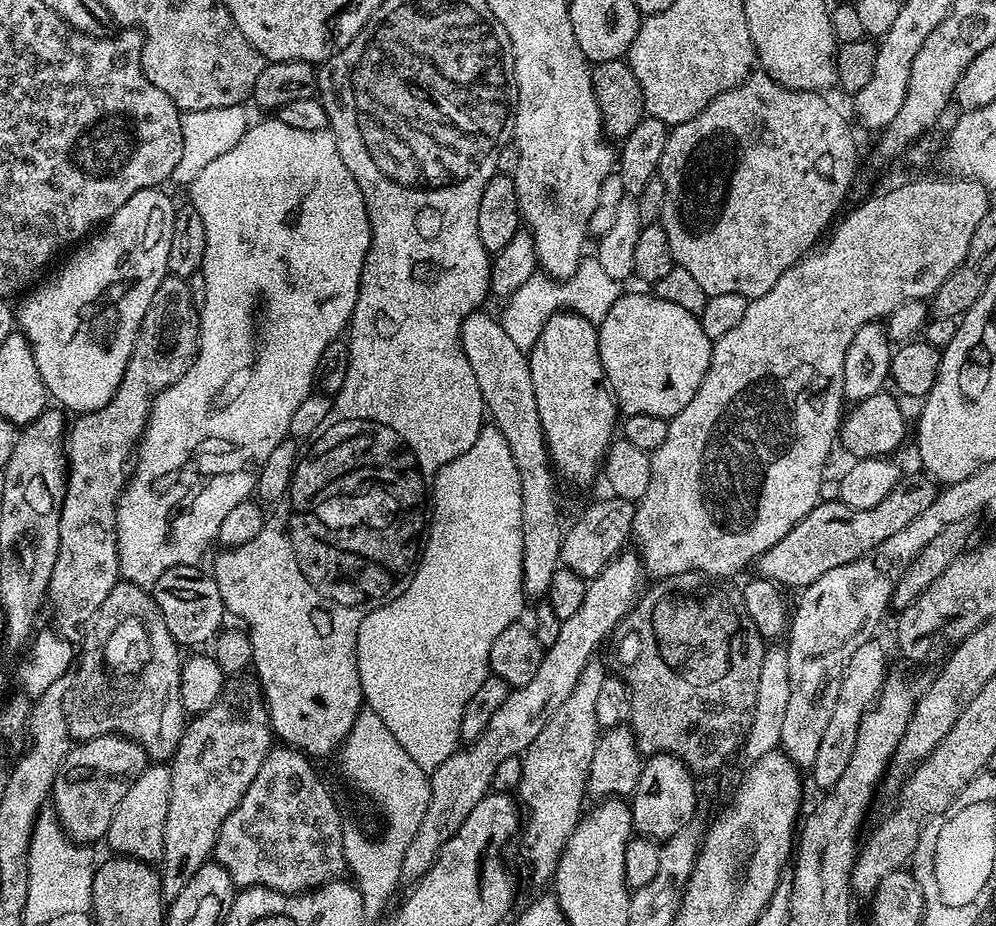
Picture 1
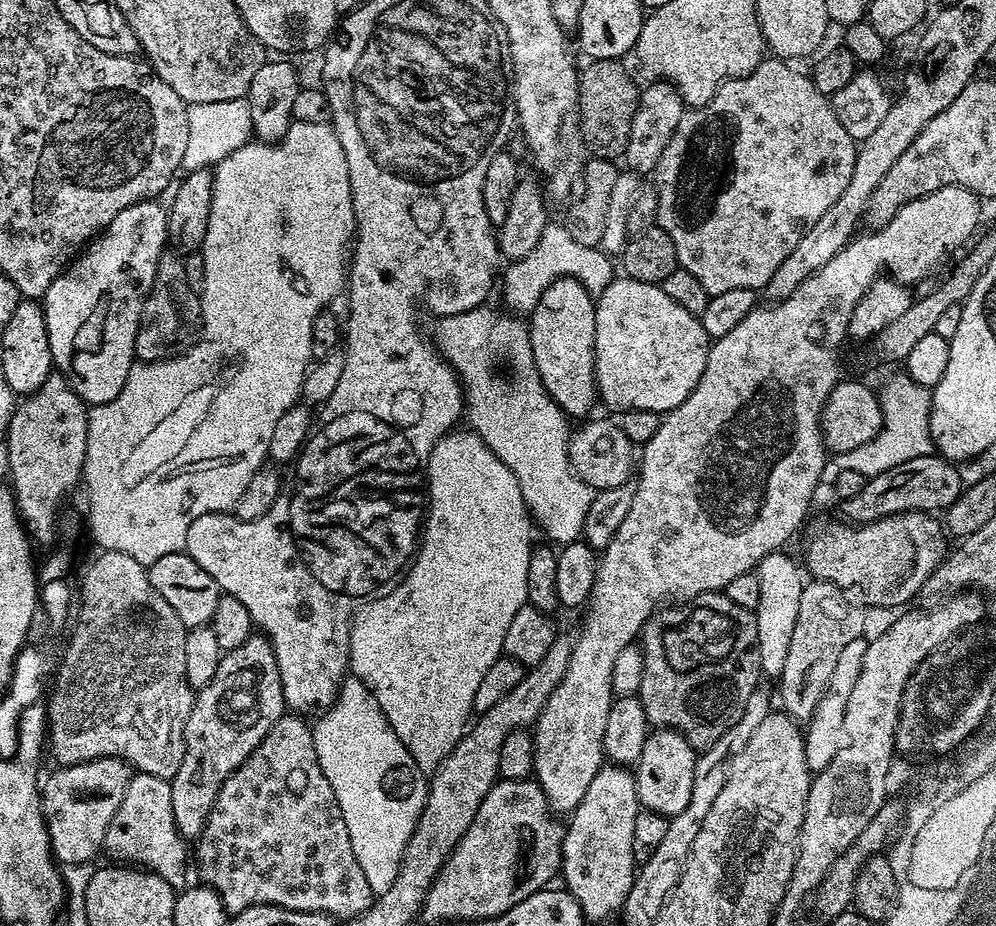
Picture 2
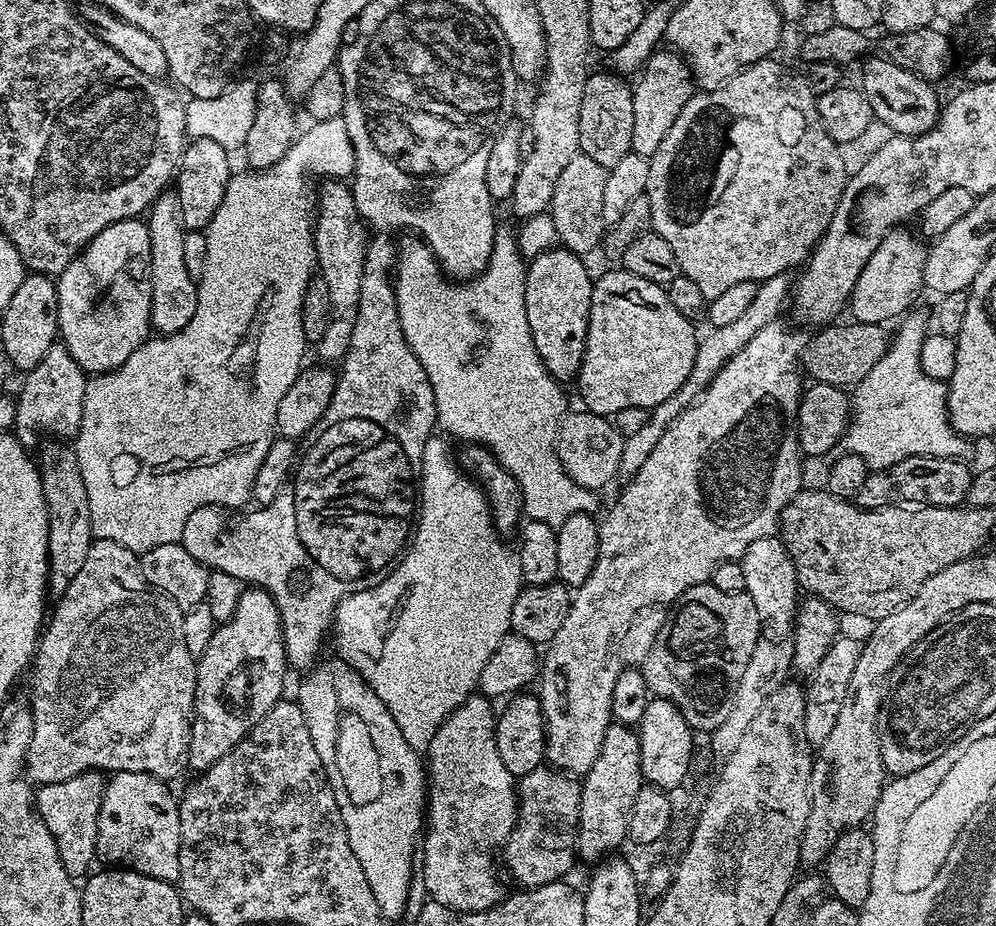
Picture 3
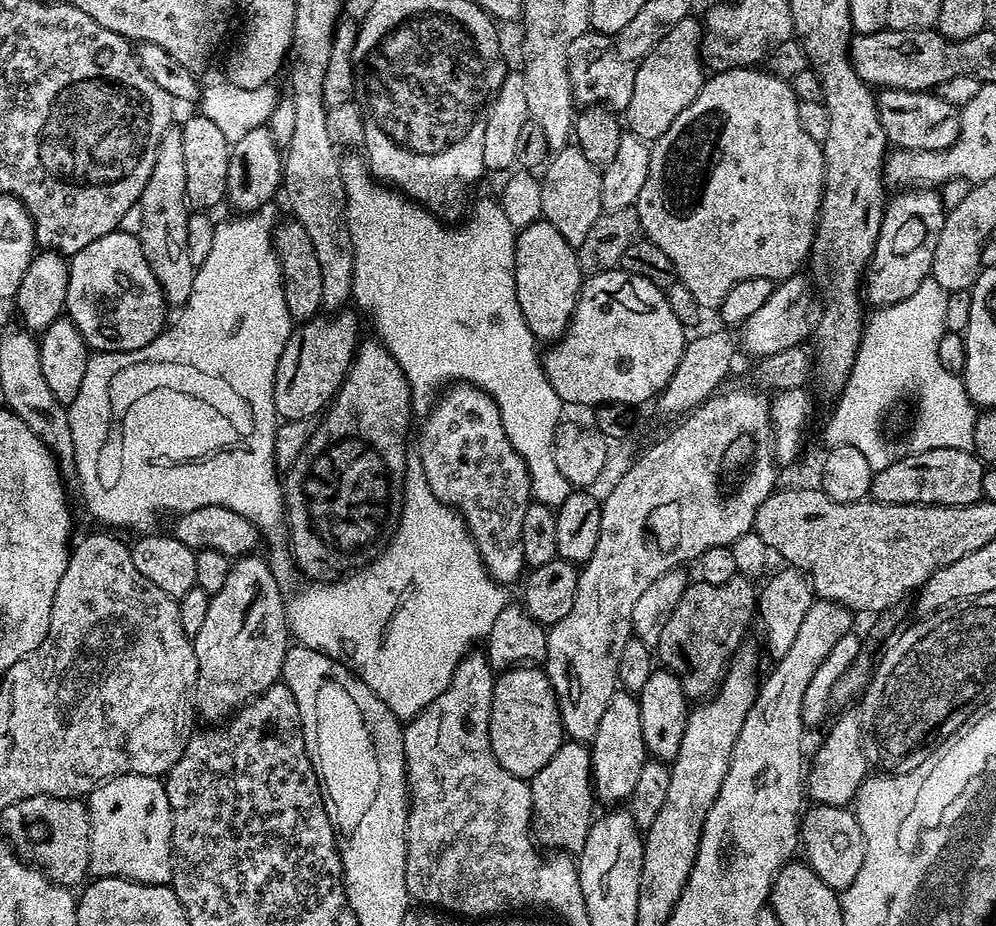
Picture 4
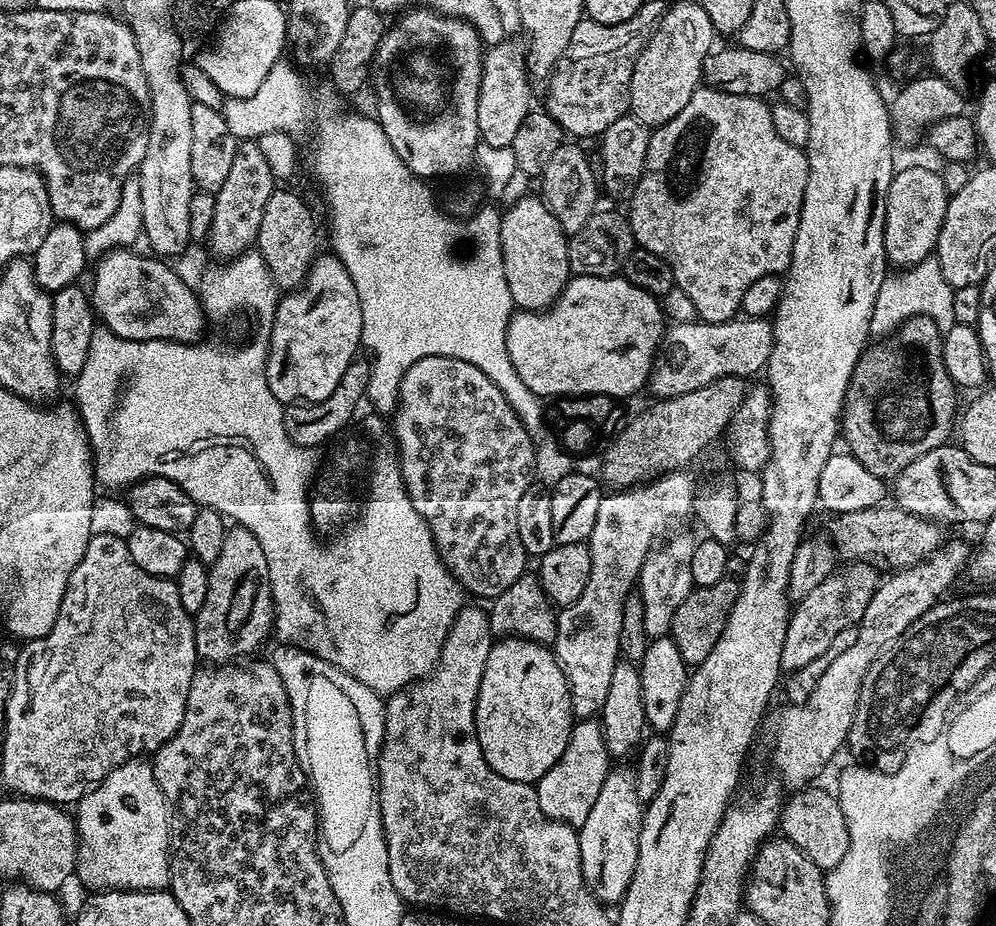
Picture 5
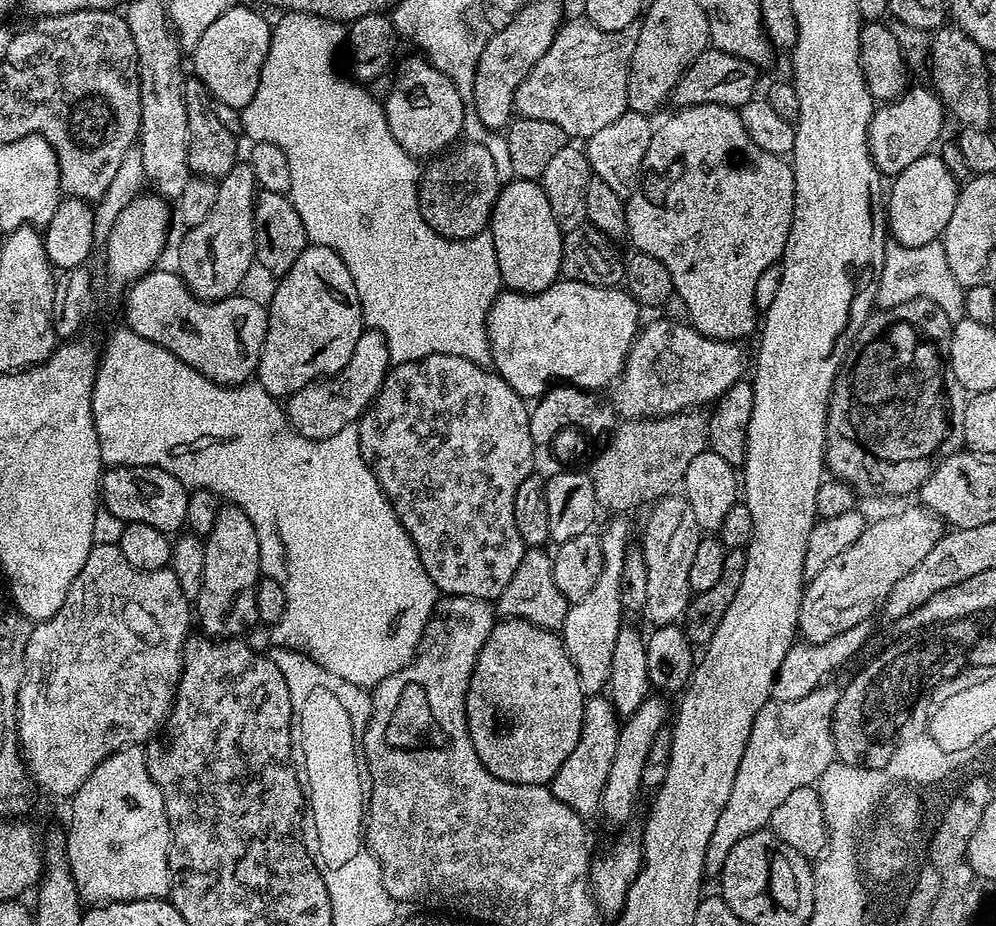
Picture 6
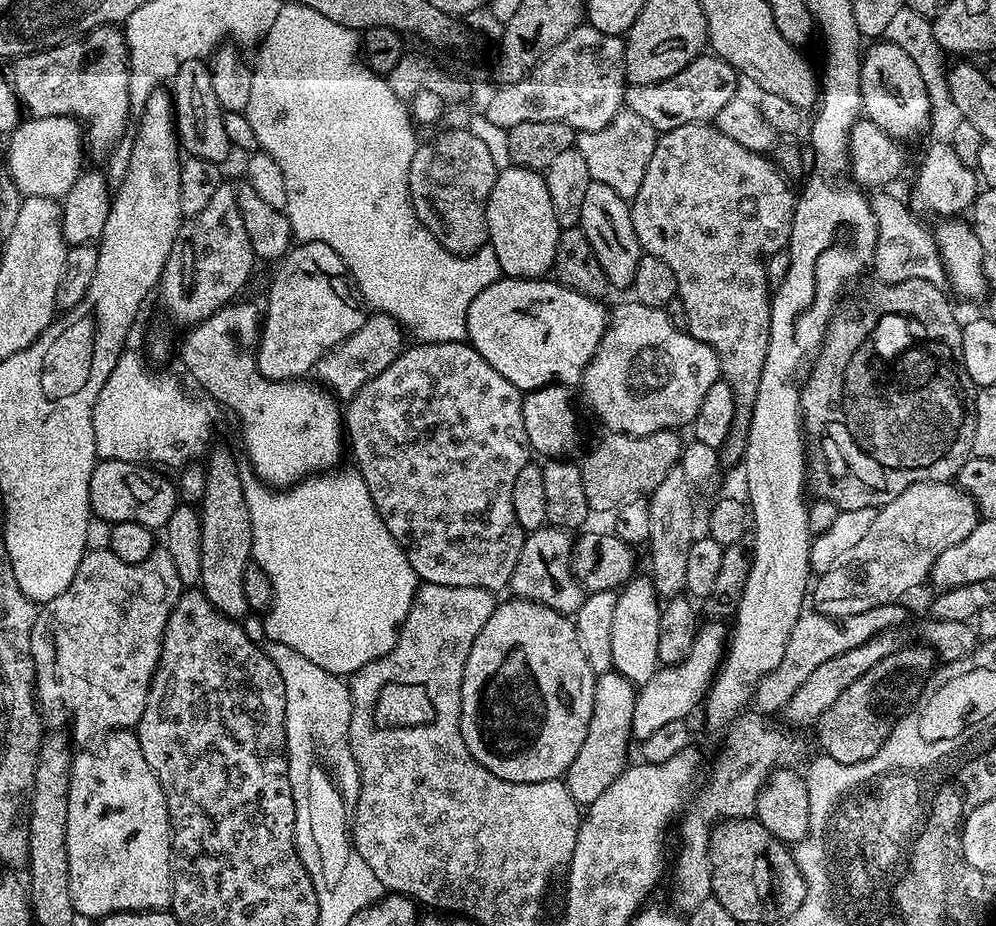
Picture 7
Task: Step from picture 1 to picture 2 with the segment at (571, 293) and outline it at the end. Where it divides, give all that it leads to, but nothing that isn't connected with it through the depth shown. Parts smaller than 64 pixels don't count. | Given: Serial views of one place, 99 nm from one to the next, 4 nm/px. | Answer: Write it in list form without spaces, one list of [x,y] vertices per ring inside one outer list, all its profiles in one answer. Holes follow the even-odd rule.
[[[550,222],[542,230],[542,234],[538,238],[538,244],[534,246],[534,250],[530,250],[530,254],[526,254],[526,258],[509,263],[507,265],[508,269],[505,272],[503,269],[504,300],[513,308],[509,308],[513,313],[531,314],[538,306],[538,302],[542,298],[546,286],[550,286],[550,282],[554,282],[559,276],[573,276],[578,282],[582,282],[585,290],[593,294],[599,294],[603,288],[610,286],[610,282],[614,278],[612,264],[608,260],[611,260],[609,253],[601,250],[599,247],[591,248],[590,246],[582,246],[582,242],[574,242],[574,238],[570,238],[570,234],[564,229],[563,223],[557,222],[556,224],[556,222]]]

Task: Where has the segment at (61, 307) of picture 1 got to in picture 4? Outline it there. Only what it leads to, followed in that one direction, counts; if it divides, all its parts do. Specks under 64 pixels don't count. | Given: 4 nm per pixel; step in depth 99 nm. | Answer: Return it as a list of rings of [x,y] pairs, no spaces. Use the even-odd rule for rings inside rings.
[[[117,230],[110,234],[106,234],[102,238],[90,242],[90,246],[82,246],[82,250],[71,253],[70,256],[70,263],[68,266],[68,289],[66,290],[66,302],[64,303],[66,316],[67,319],[74,322],[74,326],[82,334],[82,338],[89,349],[95,350],[96,352],[133,352],[149,344],[150,341],[152,341],[155,336],[159,336],[166,327],[166,319],[164,320],[164,308],[166,309],[164,292],[158,286],[158,282],[154,278],[154,274],[146,262],[144,251],[140,245],[139,235],[132,233],[131,236],[130,233],[124,231],[125,230]]]

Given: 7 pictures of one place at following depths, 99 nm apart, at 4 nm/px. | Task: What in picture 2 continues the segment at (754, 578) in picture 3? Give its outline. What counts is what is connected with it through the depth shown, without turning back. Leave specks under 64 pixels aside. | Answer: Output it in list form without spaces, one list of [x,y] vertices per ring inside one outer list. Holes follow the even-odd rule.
[[[780,550],[771,552],[760,560],[756,573],[759,578],[760,594],[754,615],[758,626],[756,648],[759,650],[760,668],[765,677],[778,678],[786,664],[786,655],[790,650],[791,635],[794,634],[799,603],[806,582],[802,578],[803,571],[799,563],[797,561],[795,563],[786,552]]]

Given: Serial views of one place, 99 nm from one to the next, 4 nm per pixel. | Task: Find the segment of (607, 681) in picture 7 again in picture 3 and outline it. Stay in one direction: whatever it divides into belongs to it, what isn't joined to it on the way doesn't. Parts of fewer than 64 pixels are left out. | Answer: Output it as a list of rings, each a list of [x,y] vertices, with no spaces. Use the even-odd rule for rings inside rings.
[[[552,766],[535,768],[519,777],[516,825],[502,849],[503,863],[505,860],[509,870],[516,875],[516,880],[520,883],[517,885],[537,888],[555,880],[564,880],[572,868],[572,863],[577,863],[576,836],[580,833],[580,786],[581,781],[575,775]]]

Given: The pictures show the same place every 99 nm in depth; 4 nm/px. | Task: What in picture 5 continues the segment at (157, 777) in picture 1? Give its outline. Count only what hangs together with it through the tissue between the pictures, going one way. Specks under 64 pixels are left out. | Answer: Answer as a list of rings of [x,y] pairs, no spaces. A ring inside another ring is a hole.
[[[143,759],[128,760],[122,766],[118,766],[109,774],[102,783],[97,784],[92,791],[87,792],[85,796],[78,801],[78,807],[75,809],[74,819],[76,822],[76,836],[80,839],[80,849],[78,850],[78,859],[76,859],[76,875],[77,881],[81,880],[86,887],[92,888],[93,893],[110,892],[119,890],[121,892],[154,892],[164,890],[170,884],[170,809],[168,801],[165,800],[162,790],[156,784],[156,779],[152,773],[151,763],[145,762]]]

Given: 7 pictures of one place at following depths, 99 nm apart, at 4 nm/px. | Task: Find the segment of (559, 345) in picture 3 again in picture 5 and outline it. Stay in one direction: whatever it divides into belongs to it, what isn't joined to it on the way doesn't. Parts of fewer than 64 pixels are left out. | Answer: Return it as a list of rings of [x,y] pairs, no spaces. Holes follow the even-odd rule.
[[[529,194],[518,202],[507,205],[500,217],[502,230],[502,262],[506,270],[506,286],[510,286],[510,298],[517,309],[526,312],[543,312],[551,308],[568,285],[568,236],[560,229],[554,214],[550,214],[539,195]]]

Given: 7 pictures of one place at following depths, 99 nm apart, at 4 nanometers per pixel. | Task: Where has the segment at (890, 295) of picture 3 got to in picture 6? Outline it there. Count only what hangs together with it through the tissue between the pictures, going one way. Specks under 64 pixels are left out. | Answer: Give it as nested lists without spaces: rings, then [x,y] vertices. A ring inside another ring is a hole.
[[[938,154],[918,158],[918,162],[906,166],[891,181],[892,193],[886,196],[886,224],[893,241],[902,246],[926,246],[943,237],[946,222],[954,214],[954,202],[958,202],[961,185],[950,174],[946,162]]]

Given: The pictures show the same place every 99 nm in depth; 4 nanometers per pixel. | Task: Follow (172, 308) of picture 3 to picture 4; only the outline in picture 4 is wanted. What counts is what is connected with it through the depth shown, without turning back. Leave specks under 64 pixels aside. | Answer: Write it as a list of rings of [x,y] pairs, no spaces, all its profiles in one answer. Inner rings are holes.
[[[169,130],[158,146],[150,182],[146,182],[146,190],[140,195],[139,212],[138,235],[146,262],[164,292],[165,301],[169,305],[183,306],[190,298],[196,268],[190,262],[190,250],[186,250],[186,222],[190,209],[186,200],[186,158],[182,154],[179,131]]]

